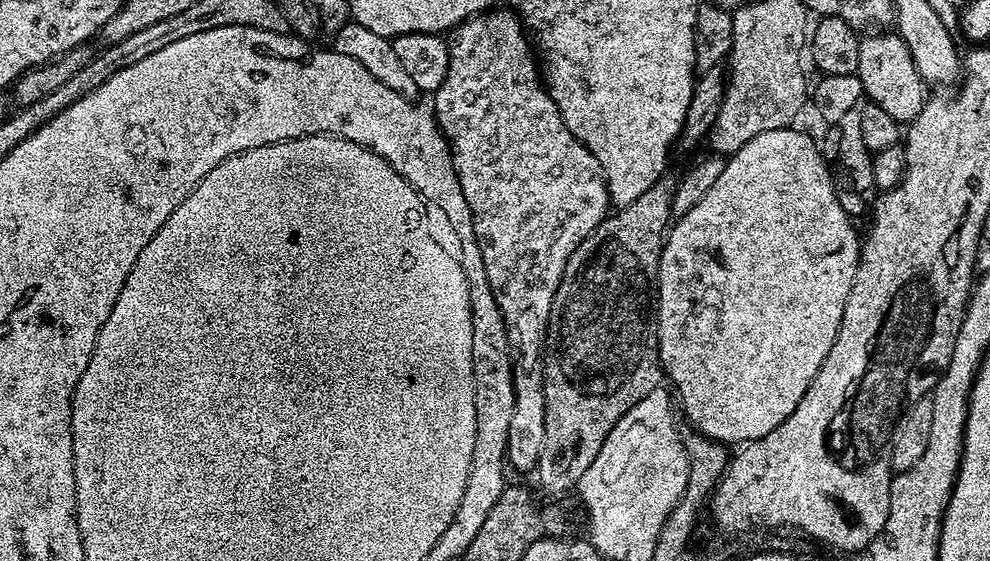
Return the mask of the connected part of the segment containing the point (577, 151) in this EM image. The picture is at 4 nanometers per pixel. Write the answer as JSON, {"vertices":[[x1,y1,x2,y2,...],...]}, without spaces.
{"vertices":[[496,14,469,16,463,24,451,33,453,36,448,44,448,75,440,88,434,92,434,98,436,98,434,120,435,123,439,124,441,132,444,133,451,151,454,153,461,188,465,192,465,198,468,199,470,210,475,216,477,233,484,240,485,238,488,239,486,248,490,255,495,261,500,260,500,264,504,264,504,268,508,268,508,272,520,272,520,276,528,276,528,280,536,280,539,276,560,277,568,272,569,264,576,256,576,248,609,215,608,182,604,179,604,171,598,162,598,158,594,158,594,154,590,154,587,146,568,129,558,106,552,101,551,91,542,83,541,73,540,76,536,73,536,60,532,57,533,45,530,43,529,33,519,15,492,15]]}

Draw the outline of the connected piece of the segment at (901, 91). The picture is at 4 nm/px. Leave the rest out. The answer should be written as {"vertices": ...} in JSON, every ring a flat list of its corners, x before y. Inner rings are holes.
{"vertices":[[884,30,881,36,864,36,860,41,858,77,863,95,872,99,877,109,884,111,895,122,910,122,924,108,926,85,914,66,914,58,904,39,895,31]]}

